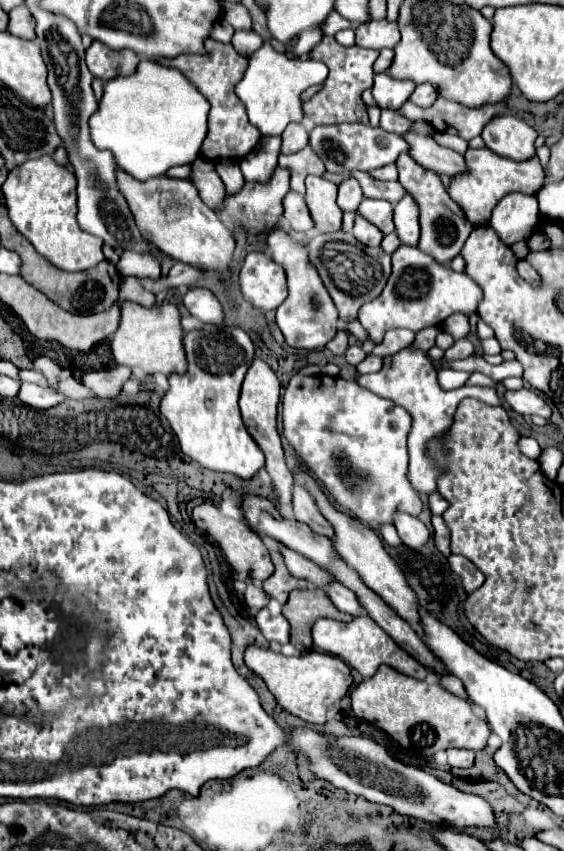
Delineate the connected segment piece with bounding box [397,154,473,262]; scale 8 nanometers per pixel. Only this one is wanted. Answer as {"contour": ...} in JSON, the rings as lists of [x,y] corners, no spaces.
{"contour":[[[409,154],[399,156],[397,170],[399,170],[399,182],[401,182],[401,186],[407,190],[407,194],[413,196],[413,200],[419,206],[421,238],[419,238],[417,248],[421,252],[429,254],[431,258],[435,258],[437,262],[449,262],[449,260],[453,260],[461,252],[467,236],[473,232],[473,224],[465,218],[461,206],[449,196],[449,192],[445,190],[441,178],[435,172],[421,168]]]}

